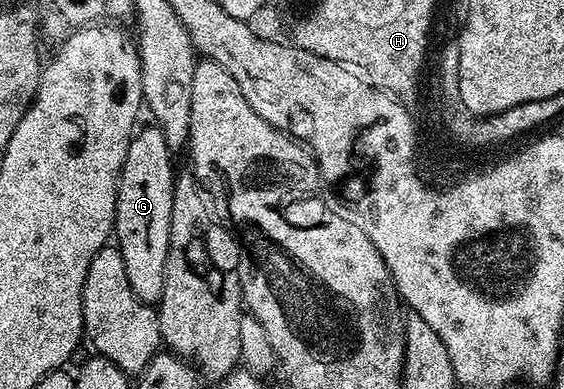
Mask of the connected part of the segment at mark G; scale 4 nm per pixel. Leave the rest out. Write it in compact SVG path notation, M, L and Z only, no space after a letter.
M154 125L136 130L131 137L131 144L125 153L125 165L121 169L117 201L115 202L114 242L121 253L121 261L125 261L125 277L129 277L129 285L133 293L143 303L158 304L165 289L165 257L169 253L169 216L173 213L173 189L175 188L176 168L171 168L173 152L165 145L165 137L161 129Z

